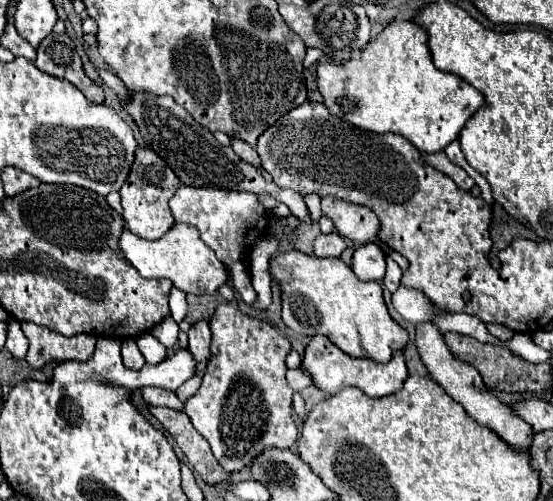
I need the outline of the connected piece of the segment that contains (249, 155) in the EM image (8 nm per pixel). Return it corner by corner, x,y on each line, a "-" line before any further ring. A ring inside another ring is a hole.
232,139
232,149
234,149
234,153
236,153
242,161
246,161
246,163
250,163
250,165
254,165
254,167
260,169
260,157
258,157
256,149
252,149
248,143
244,143
244,141
240,141
240,139

